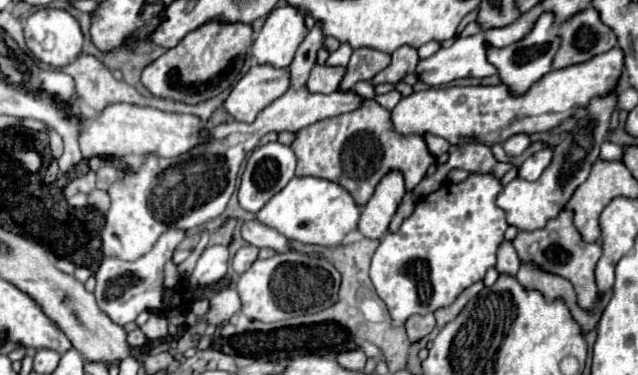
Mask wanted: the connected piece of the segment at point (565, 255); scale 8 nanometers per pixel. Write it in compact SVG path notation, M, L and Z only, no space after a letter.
M561 209L561 213L555 219L549 219L549 223L543 229L537 231L519 231L517 237L513 239L513 247L517 249L517 255L521 261L535 261L541 269L547 269L549 273L561 275L569 279L575 287L577 301L583 309L593 311L597 309L601 301L601 293L595 281L595 267L597 261L601 259L601 245L599 243L587 243L581 239L581 233L577 231L573 223L573 211L571 209Z

